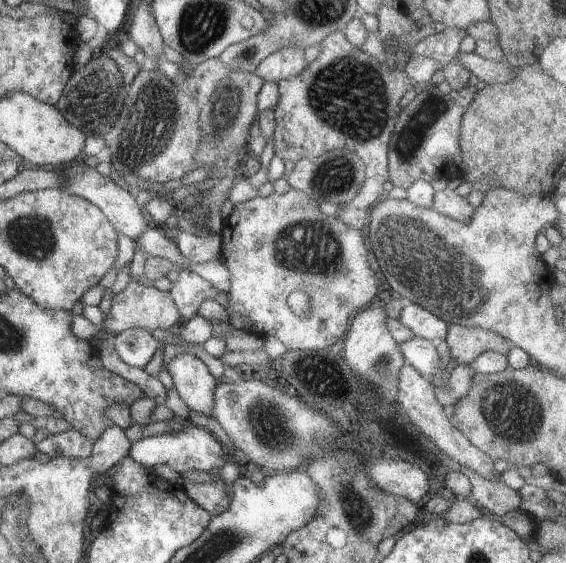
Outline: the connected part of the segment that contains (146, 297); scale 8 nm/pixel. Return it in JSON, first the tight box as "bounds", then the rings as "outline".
{"bounds":[104,280,182,333],"outline":[[[130,280],[126,288],[112,298],[110,312],[104,320],[105,330],[121,333],[126,329],[146,329],[149,331],[166,330],[174,332],[181,324],[182,318],[174,303],[170,291],[161,291],[149,283],[142,284]]]}

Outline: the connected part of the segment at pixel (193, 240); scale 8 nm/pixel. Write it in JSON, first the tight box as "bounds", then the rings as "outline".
{"bounds":[175,230,221,264],"outline":[[[176,230],[175,234],[176,246],[190,262],[206,264],[221,260],[221,234],[209,231],[195,236],[183,230]]]}

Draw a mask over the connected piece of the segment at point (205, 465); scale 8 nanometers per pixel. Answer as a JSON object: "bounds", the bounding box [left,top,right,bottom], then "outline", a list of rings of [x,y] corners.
{"bounds":[129,425,229,475],"outline":[[[193,425],[185,426],[180,432],[170,432],[170,434],[160,434],[148,438],[131,442],[129,455],[142,466],[170,466],[181,475],[188,470],[200,470],[208,473],[218,473],[224,467],[229,457],[229,452],[220,443],[216,436],[207,428]]]}

